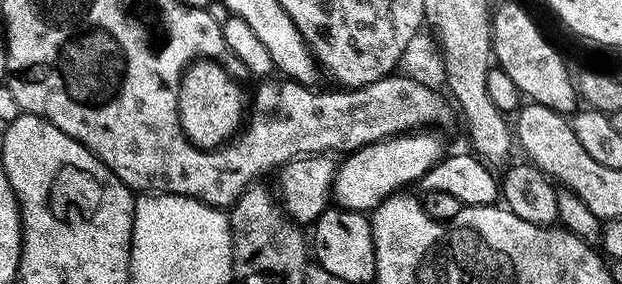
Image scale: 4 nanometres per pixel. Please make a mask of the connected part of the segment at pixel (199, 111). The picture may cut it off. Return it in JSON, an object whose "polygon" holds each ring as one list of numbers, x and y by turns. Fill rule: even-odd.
{"polygon":[[199,58,185,69,179,85,179,123,192,145,219,148,238,129,246,107,246,95,221,62]]}

